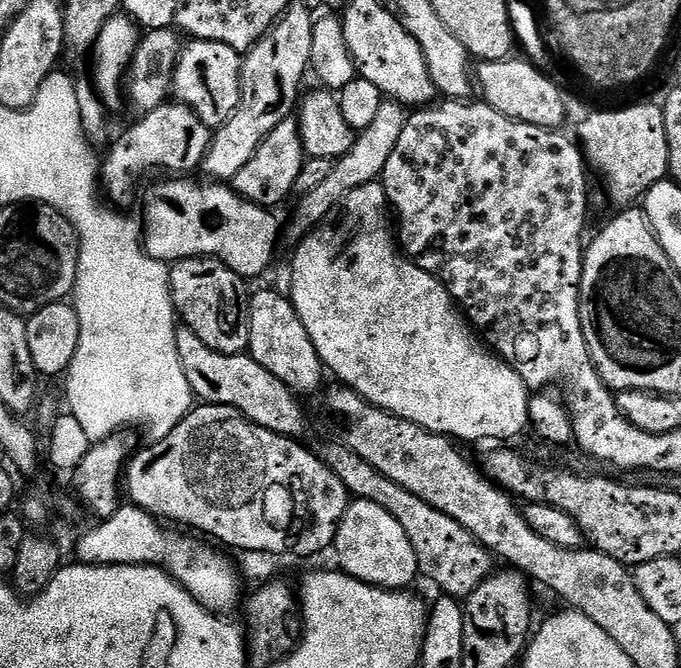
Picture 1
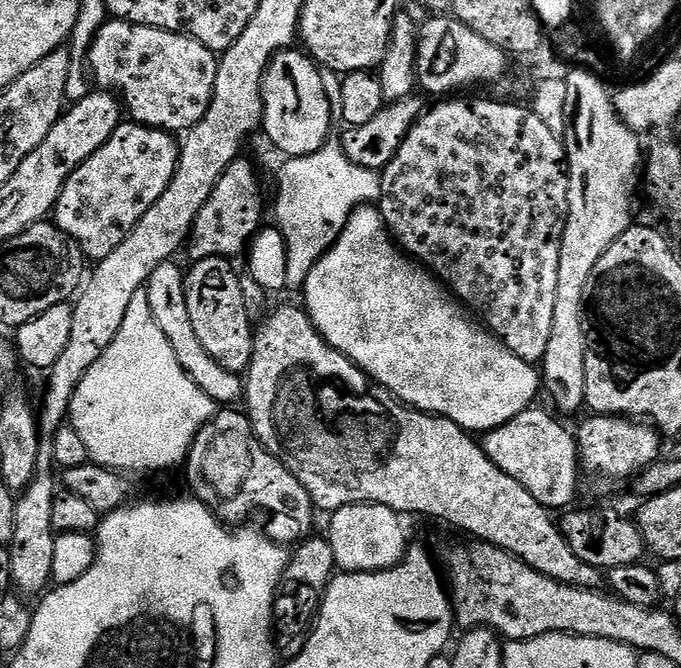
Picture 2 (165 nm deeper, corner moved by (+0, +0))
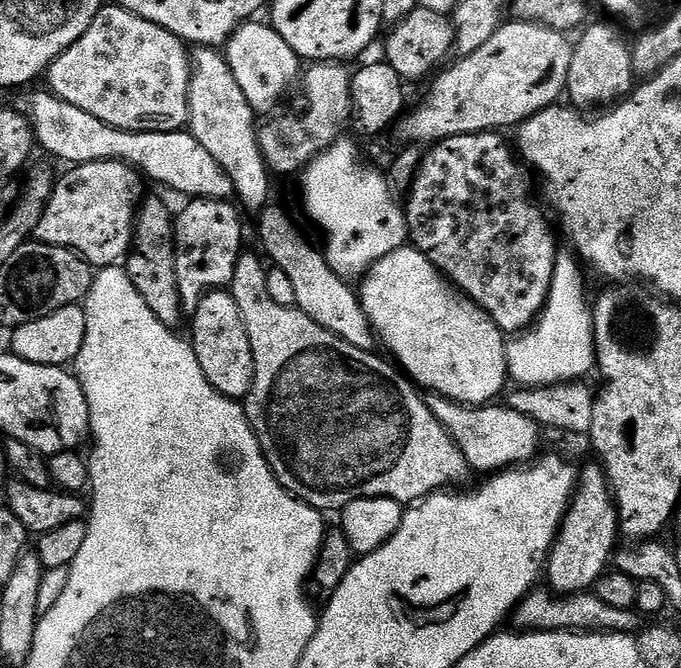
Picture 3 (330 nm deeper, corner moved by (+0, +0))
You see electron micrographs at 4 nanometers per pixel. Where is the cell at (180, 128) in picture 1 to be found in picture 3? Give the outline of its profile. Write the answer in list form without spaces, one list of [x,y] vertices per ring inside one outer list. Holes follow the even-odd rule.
[[[121,160],[78,164],[67,171],[61,180],[59,177],[55,181],[35,239],[42,244],[72,249],[96,270],[119,265],[134,242],[136,213],[145,195],[140,185],[141,173]]]

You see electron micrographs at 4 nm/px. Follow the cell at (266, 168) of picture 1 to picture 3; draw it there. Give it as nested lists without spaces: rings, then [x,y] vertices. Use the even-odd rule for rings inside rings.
[[[192,198],[175,217],[174,247],[178,290],[185,313],[195,312],[198,302],[202,302],[208,292],[227,289],[234,278],[234,266],[242,255],[240,243],[244,240],[244,220],[240,217],[241,209],[232,203],[231,199]]]

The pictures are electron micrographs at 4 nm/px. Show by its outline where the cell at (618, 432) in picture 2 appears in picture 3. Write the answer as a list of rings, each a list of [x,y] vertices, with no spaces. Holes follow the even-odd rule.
[[[591,462],[578,472],[576,490],[568,513],[560,523],[560,533],[552,543],[546,565],[547,587],[561,596],[574,596],[577,592],[595,589],[598,578],[609,571],[610,561],[617,551],[620,536],[620,515],[616,512],[616,502],[612,499],[612,487],[604,477],[599,463]]]

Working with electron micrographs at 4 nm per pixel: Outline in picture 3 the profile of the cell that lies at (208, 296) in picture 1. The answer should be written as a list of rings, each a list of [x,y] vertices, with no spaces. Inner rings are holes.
[[[231,291],[208,292],[206,298],[198,302],[190,320],[190,343],[198,358],[198,366],[202,366],[202,374],[206,374],[206,382],[210,382],[210,386],[214,386],[214,390],[218,390],[218,394],[227,400],[243,401],[250,394],[254,382],[254,354],[242,314],[238,310],[238,302],[234,302]]]

